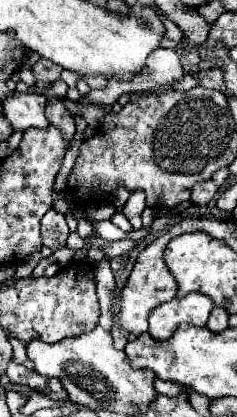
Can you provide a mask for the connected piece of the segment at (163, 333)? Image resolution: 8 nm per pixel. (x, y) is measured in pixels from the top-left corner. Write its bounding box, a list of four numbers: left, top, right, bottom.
[148,293,214,341]

